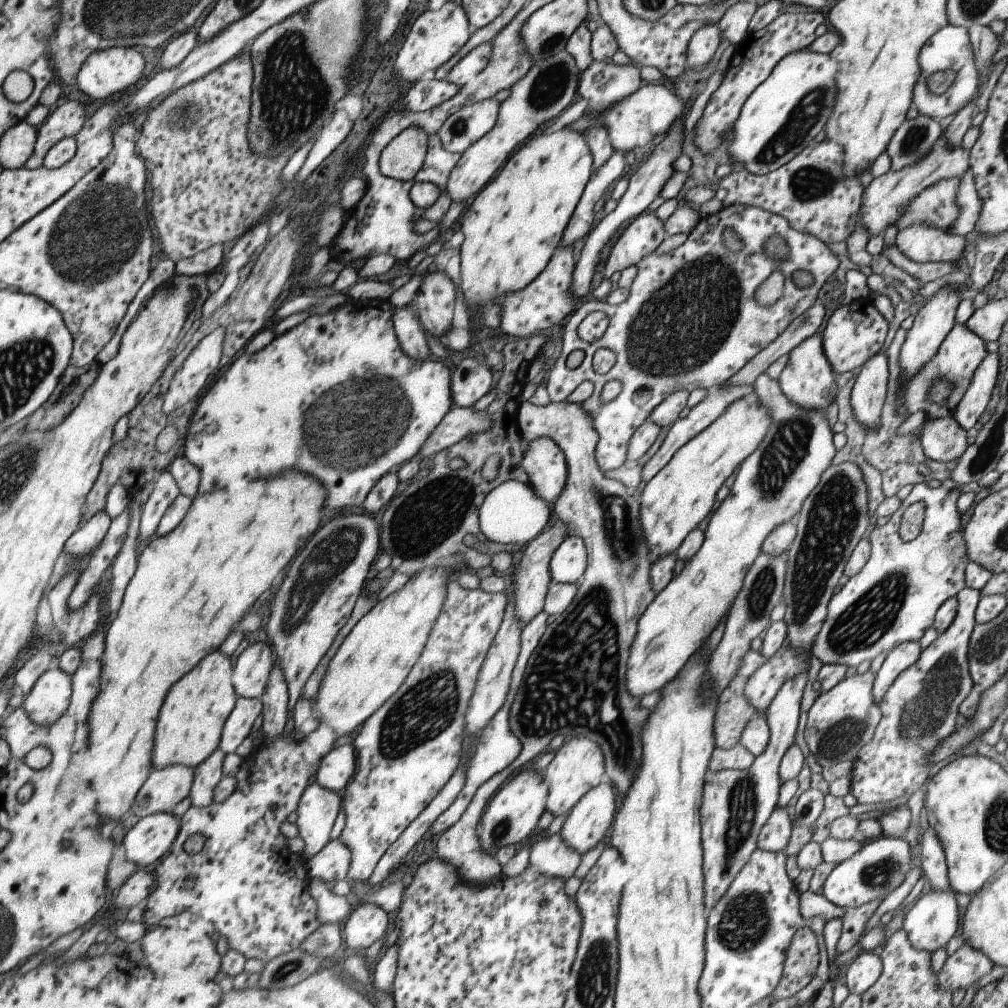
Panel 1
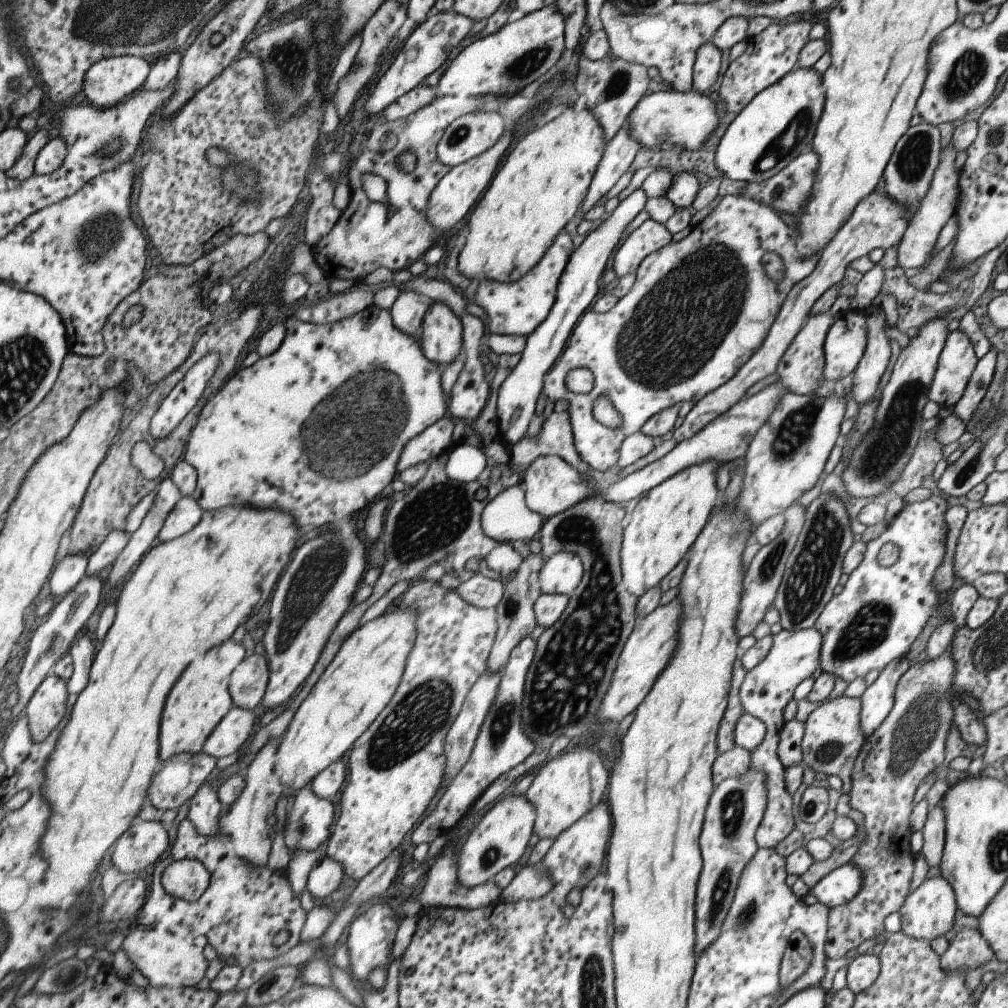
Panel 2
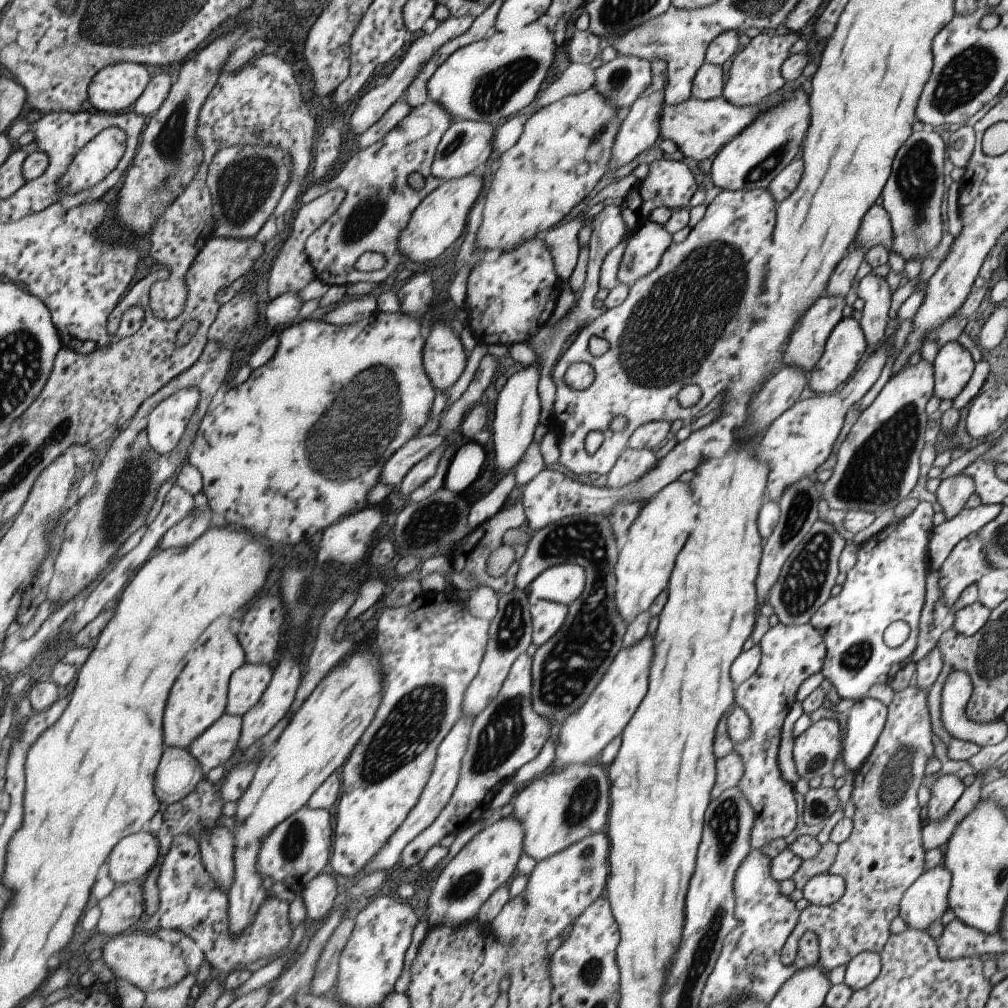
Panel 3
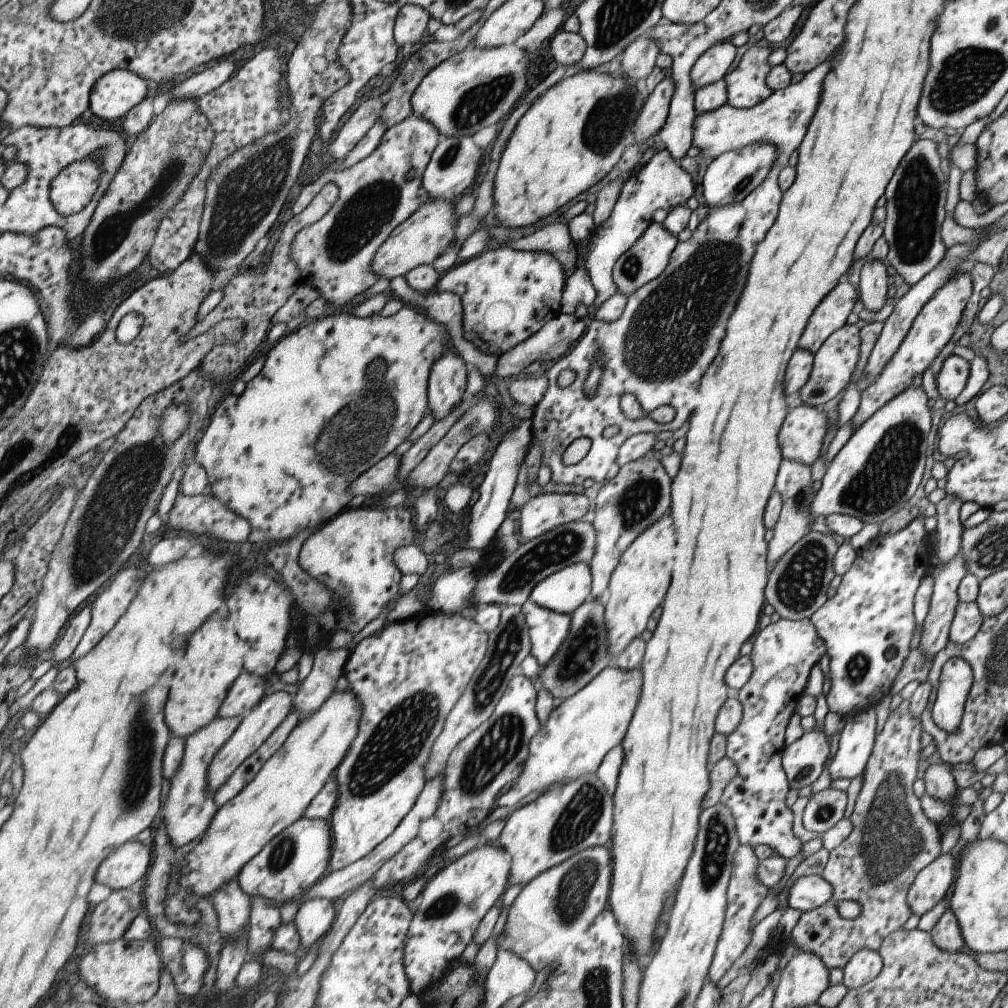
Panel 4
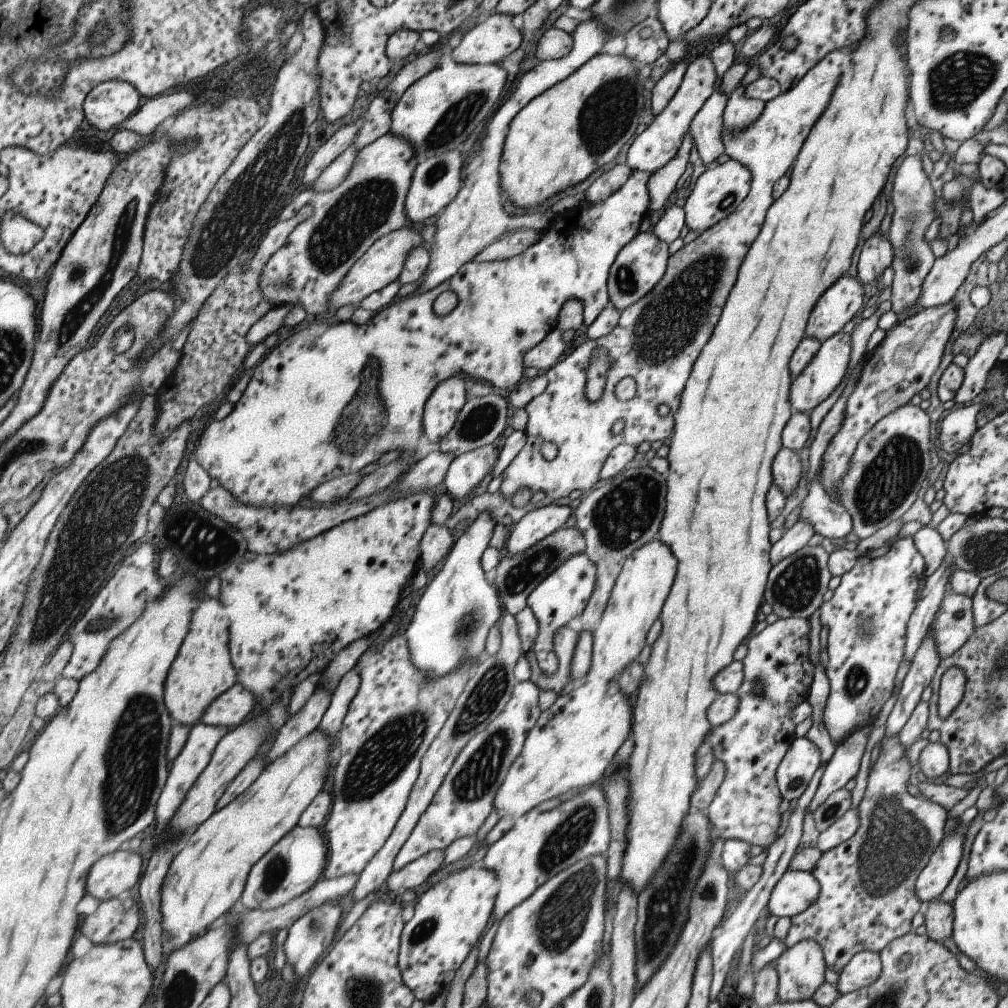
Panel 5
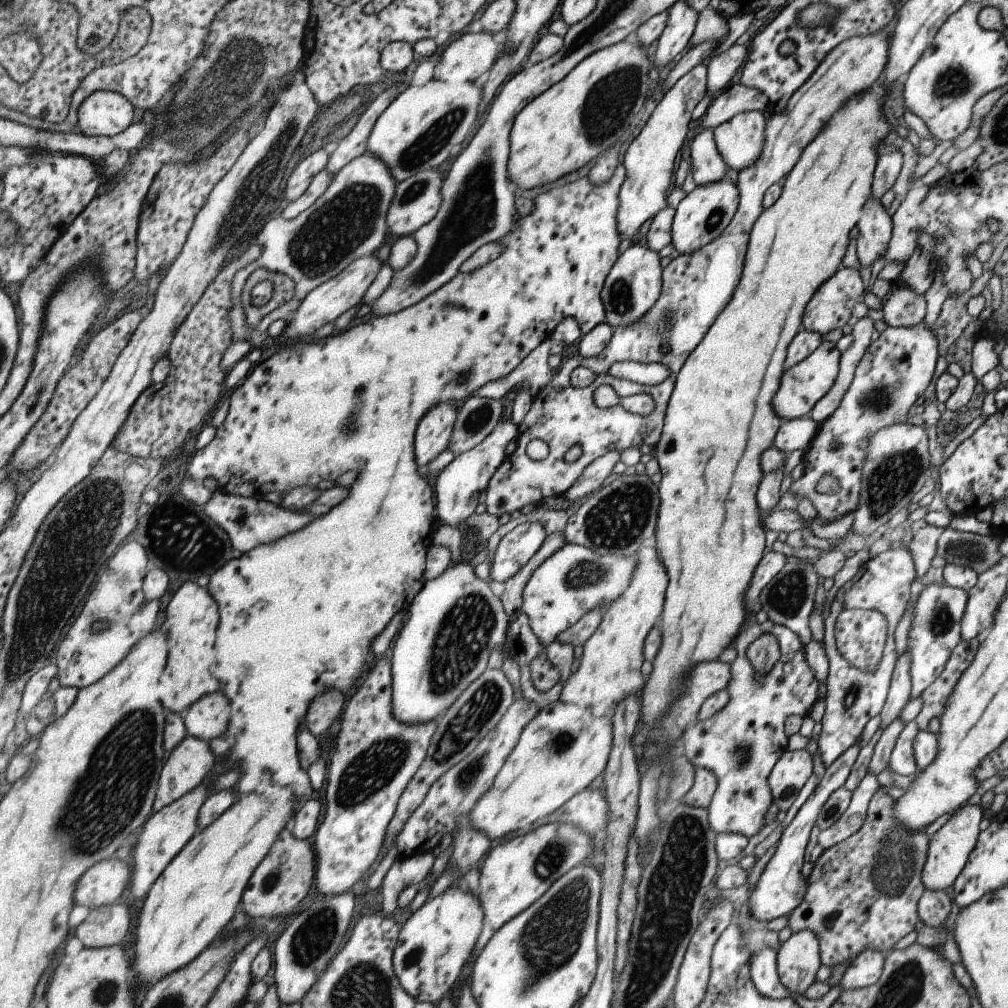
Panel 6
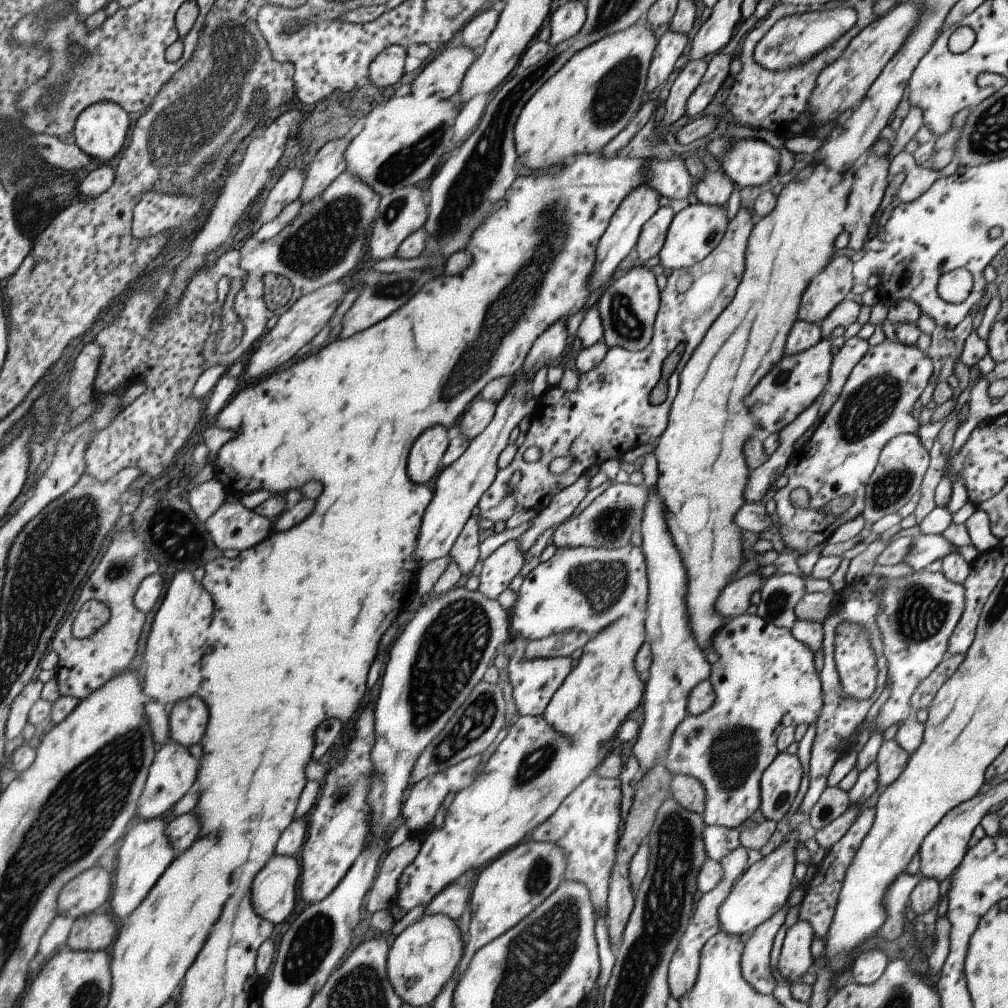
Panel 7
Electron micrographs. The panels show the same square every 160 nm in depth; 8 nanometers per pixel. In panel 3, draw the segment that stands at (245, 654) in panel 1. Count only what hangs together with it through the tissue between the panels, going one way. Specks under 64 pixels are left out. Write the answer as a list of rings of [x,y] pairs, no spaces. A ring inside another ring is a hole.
[[[247,663],[238,668],[230,680],[226,712],[246,715],[266,694],[273,677],[274,669],[265,663]]]

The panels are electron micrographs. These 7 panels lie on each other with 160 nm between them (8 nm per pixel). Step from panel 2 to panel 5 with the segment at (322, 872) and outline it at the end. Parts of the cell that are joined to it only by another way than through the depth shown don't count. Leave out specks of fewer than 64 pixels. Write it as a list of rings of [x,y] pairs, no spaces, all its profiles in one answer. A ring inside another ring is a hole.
[[[323,903],[291,923],[284,951],[295,974],[301,979],[329,946],[336,933],[339,916],[341,910],[335,904]]]

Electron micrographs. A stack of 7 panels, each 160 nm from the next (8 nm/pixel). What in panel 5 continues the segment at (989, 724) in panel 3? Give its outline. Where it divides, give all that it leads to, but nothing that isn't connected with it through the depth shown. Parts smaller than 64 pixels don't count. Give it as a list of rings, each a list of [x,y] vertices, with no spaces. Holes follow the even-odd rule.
[[[958,666],[946,668],[946,671],[940,676],[936,709],[941,719],[947,718],[960,703],[965,681],[964,672]]]

